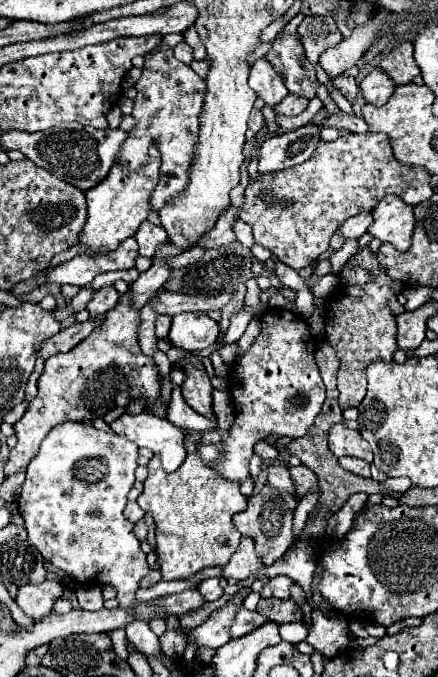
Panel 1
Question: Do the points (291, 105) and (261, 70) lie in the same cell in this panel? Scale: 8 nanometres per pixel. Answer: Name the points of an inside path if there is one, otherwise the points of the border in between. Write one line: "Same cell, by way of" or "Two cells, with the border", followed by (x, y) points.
Two cells, with the border (273, 107), (277, 106), (280, 102), (282, 102), (282, 100), (286, 98), (286, 96), (288, 96), (289, 93)

